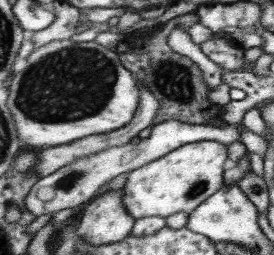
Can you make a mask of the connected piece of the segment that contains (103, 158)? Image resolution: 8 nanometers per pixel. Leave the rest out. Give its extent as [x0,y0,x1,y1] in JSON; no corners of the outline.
[26,120,243,217]

